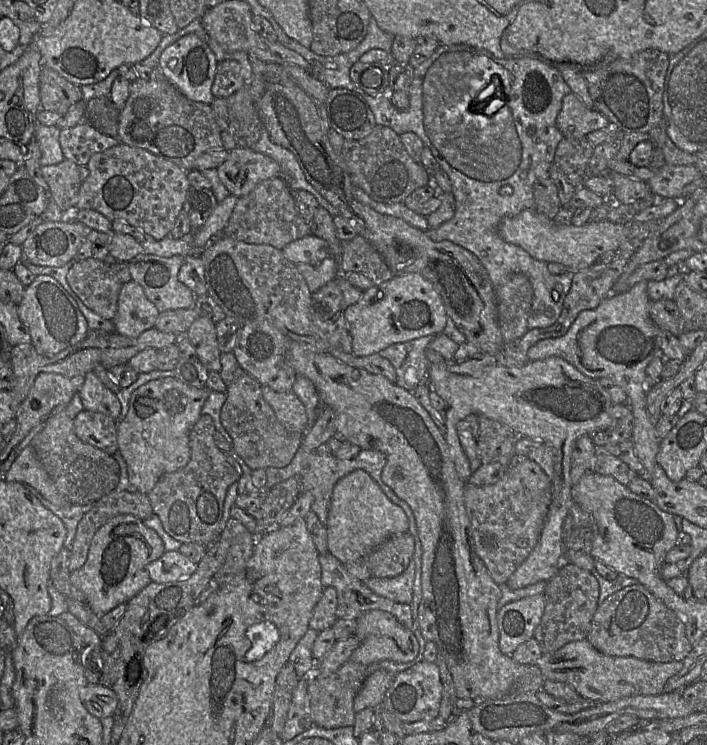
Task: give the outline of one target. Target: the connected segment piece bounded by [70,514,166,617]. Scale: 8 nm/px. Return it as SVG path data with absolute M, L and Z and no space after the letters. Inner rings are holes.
M130 514L113 517L95 533L85 564L71 572L70 580L86 596L86 604L101 617L125 603L146 587L151 579L147 565L165 553L162 539L155 530Z

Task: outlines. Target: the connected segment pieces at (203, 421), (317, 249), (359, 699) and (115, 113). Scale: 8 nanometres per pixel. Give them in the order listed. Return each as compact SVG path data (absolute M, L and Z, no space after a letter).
M202 414L189 434L189 462L183 468L163 475L147 494L164 530L181 543L208 547L219 538L223 532L221 519L228 488L243 474L233 455L216 446L213 438L215 431L213 419Z
M313 234L289 243L281 251L296 266L300 263L315 265L326 258L333 258L330 244Z
M376 670L370 674L354 699L353 709L355 713L366 708L381 707L395 675L385 670Z
M108 96L96 97L85 103L85 119L99 132L113 138L118 136L120 111Z

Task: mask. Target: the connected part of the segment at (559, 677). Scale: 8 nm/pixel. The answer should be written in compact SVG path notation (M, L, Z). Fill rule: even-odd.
M588 639L574 641L562 648L543 654L535 663L544 680L560 681L571 685L577 693L596 703L611 702L636 695L658 695L669 678L683 668L683 661L653 662L635 657L610 656L594 648Z

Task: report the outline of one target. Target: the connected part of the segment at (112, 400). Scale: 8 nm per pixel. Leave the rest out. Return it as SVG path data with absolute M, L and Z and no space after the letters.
M94 371L85 375L85 382L79 391L84 410L106 414L118 419L121 404L116 394L110 391Z

